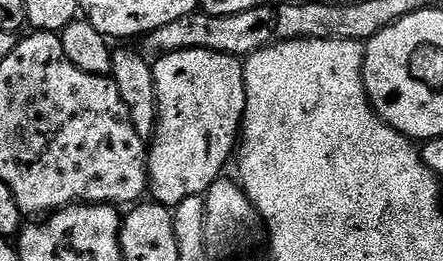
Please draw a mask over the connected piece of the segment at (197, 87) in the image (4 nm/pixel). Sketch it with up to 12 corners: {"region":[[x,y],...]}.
{"region":[[158,56],[154,202],[206,196],[241,139],[243,63]]}

